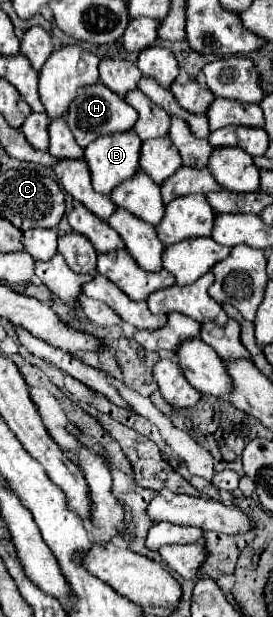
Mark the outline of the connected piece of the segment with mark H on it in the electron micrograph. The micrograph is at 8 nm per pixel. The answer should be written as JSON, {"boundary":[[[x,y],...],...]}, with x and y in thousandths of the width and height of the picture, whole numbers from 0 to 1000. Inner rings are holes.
{"boundary":[[[341,135],[341,138],[304,138],[282,144],[282,157],[253,167],[238,196],[253,209],[267,212],[282,235],[311,241],[333,229],[348,229],[355,222],[377,222],[385,216],[429,216],[429,209],[487,209],[502,196],[502,180],[473,167],[458,167],[451,157],[414,151],[377,135]]]}

